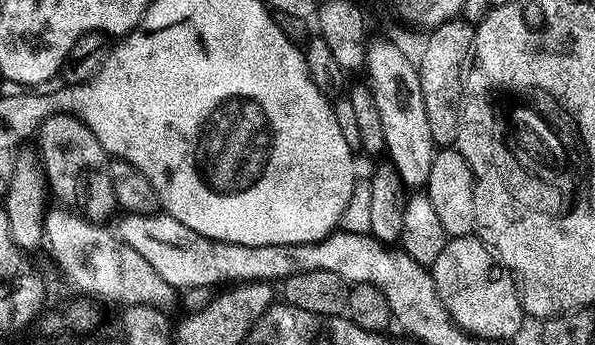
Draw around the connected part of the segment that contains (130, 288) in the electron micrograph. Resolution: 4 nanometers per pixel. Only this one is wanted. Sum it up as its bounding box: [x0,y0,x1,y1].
[44,205,171,305]

